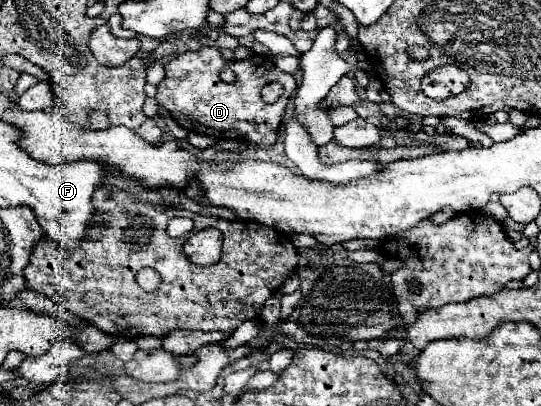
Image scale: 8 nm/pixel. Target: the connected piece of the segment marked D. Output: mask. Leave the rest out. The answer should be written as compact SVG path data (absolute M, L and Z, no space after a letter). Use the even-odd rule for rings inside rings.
M202 45L200 51L186 51L164 65L166 77L158 83L156 99L164 105L172 119L186 131L208 133L216 139L248 141L262 149L268 149L278 139L278 129L288 105L288 99L296 91L296 81L290 73L280 71L266 55L252 55L244 61L224 61L216 47ZM230 67L236 73L236 83L226 85L220 79L220 71ZM272 81L282 83L284 95L280 101L268 105L260 97L260 89Z

